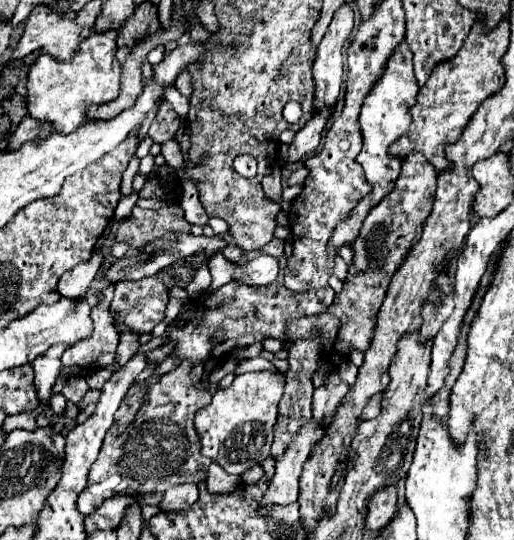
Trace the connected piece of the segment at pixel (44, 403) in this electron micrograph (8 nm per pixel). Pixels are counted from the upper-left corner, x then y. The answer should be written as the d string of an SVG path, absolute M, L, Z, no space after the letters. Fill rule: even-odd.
M57 344L57 346L49 348L49 352L41 354L37 360L33 360L35 388L37 388L37 396L39 396L39 410L43 416L53 416L53 410L51 410L53 386L61 372L61 354L67 348L69 348L67 344Z

